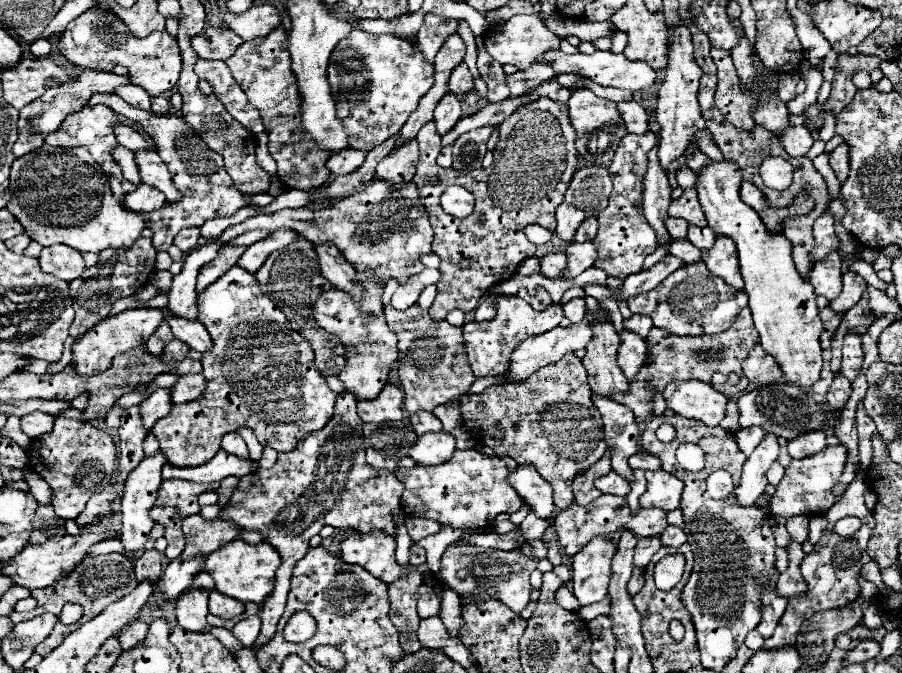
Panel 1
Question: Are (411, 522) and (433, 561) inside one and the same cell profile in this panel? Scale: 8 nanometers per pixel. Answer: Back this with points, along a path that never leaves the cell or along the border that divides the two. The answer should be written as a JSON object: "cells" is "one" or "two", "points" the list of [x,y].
{"cells":"two","points":[[413,542],[420,542],[420,540],[422,540],[422,538],[425,538],[426,536],[438,534],[438,532],[442,531],[442,526]]}

